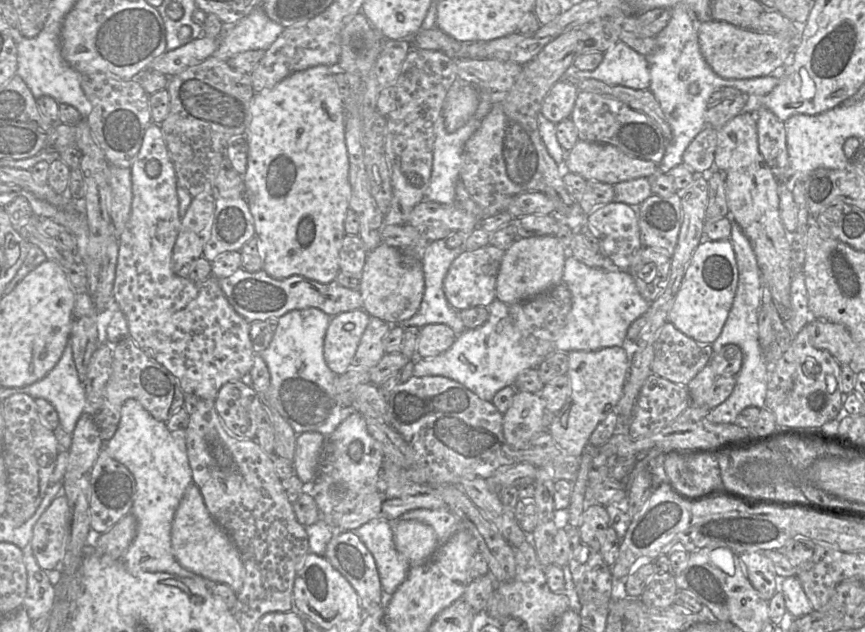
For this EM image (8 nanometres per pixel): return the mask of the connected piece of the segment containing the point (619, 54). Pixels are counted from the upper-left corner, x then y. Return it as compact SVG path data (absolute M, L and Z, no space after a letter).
M619 41L603 53L603 60L592 71L572 69L571 79L596 79L608 85L621 85L635 90L650 88L647 58Z

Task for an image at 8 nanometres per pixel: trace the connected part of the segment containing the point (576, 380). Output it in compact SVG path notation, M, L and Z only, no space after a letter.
M624 346L605 347L595 351L569 352L567 375L571 381L571 395L563 408L554 415L554 419L548 428L548 432L552 435L559 447L564 449L569 455L581 457L583 449L589 443L589 438L597 425L610 412L616 411L628 374L629 354L628 349Z

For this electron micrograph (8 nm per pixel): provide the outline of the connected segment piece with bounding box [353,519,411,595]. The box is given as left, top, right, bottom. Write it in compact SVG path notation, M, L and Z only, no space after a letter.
M373 519L353 532L372 553L382 590L393 595L407 578L411 565L396 549L392 521Z

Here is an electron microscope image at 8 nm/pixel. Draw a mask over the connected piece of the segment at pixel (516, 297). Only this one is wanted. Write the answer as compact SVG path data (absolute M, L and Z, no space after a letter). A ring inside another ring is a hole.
M555 235L518 238L505 251L496 283L496 298L507 305L529 300L562 282L567 250Z

